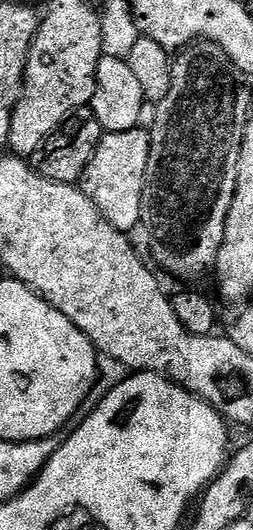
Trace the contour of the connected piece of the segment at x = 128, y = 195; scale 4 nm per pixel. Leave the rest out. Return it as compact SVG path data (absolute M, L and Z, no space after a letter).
M137 127L121 133L105 133L98 143L90 163L80 176L78 188L90 199L99 211L119 233L131 234L131 229L142 221L144 207L144 182L148 180L148 160L152 150L152 139L147 128Z

